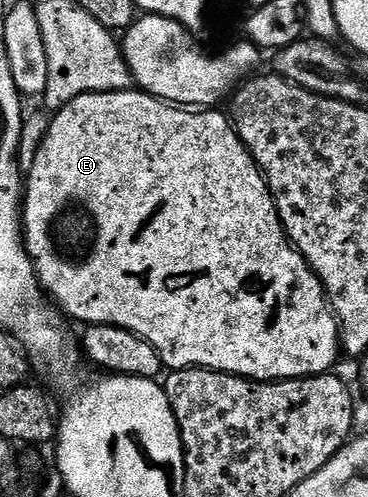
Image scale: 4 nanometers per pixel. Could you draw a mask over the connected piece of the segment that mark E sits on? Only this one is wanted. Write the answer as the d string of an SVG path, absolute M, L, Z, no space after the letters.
M131 90L128 92L89 92L72 102L68 102L62 108L53 113L50 128L43 139L35 156L32 168L24 180L24 203L20 209L22 214L22 231L26 242L26 253L30 255L30 261L34 264L34 269L38 275L38 282L42 286L42 291L47 297L71 321L83 320L83 325L91 324L111 324L117 328L127 328L130 332L135 332L140 338L144 338L160 354L163 365L167 369L177 370L180 368L211 368L214 372L229 372L232 376L245 376L248 380L302 380L306 376L325 376L331 371L330 368L340 357L340 341L338 339L338 319L334 316L334 311L330 308L330 302L326 299L326 292L322 289L320 278L310 268L310 264L300 255L298 249L290 243L286 236L284 226L278 217L278 207L274 204L274 199L270 197L270 187L266 185L266 178L261 168L254 163L250 157L249 150L244 146L244 142L234 130L234 125L228 119L225 111L222 110L187 110L182 106L175 106L165 100L150 95L141 90Z

